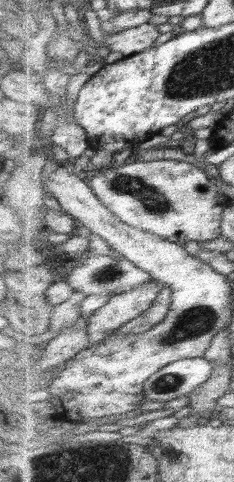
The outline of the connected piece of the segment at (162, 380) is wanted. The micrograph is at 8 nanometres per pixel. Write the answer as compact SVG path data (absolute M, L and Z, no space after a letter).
M204 357L181 359L163 367L144 383L144 398L152 401L172 401L190 395L211 379L214 364Z

